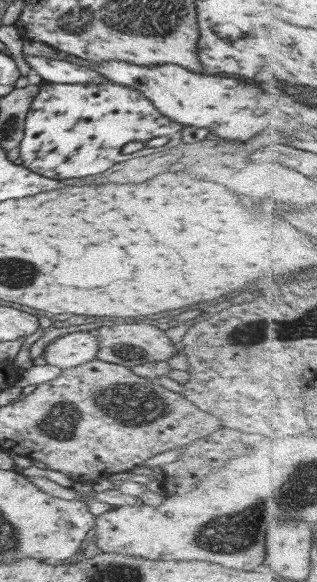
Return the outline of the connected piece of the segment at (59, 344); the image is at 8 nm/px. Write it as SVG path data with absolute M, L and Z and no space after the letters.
M76 331L56 337L52 344L44 347L46 364L59 369L72 368L99 357L103 343L98 344L98 339L90 331Z

